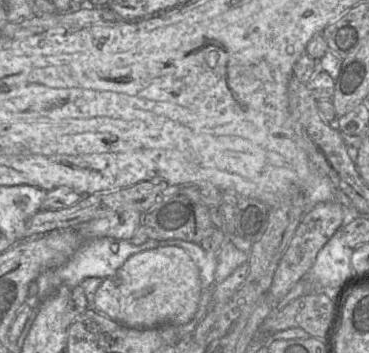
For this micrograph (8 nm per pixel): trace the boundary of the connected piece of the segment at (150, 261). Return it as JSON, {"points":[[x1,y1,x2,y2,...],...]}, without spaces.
{"points":[[162,246,130,256,117,272,103,279,94,295,92,308,126,327,149,329,164,324,181,326,195,316,202,294,200,272,192,258,177,246]]}

